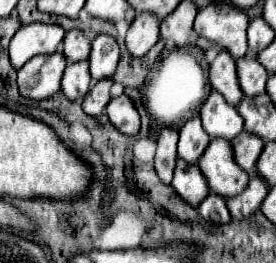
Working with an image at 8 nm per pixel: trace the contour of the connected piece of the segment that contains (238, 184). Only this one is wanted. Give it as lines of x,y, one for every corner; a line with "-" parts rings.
221,137
211,139
209,147
199,159
199,169
203,171
209,189
221,197
239,195
249,179
243,169
237,169
237,163
233,161
233,149
229,149
229,141

